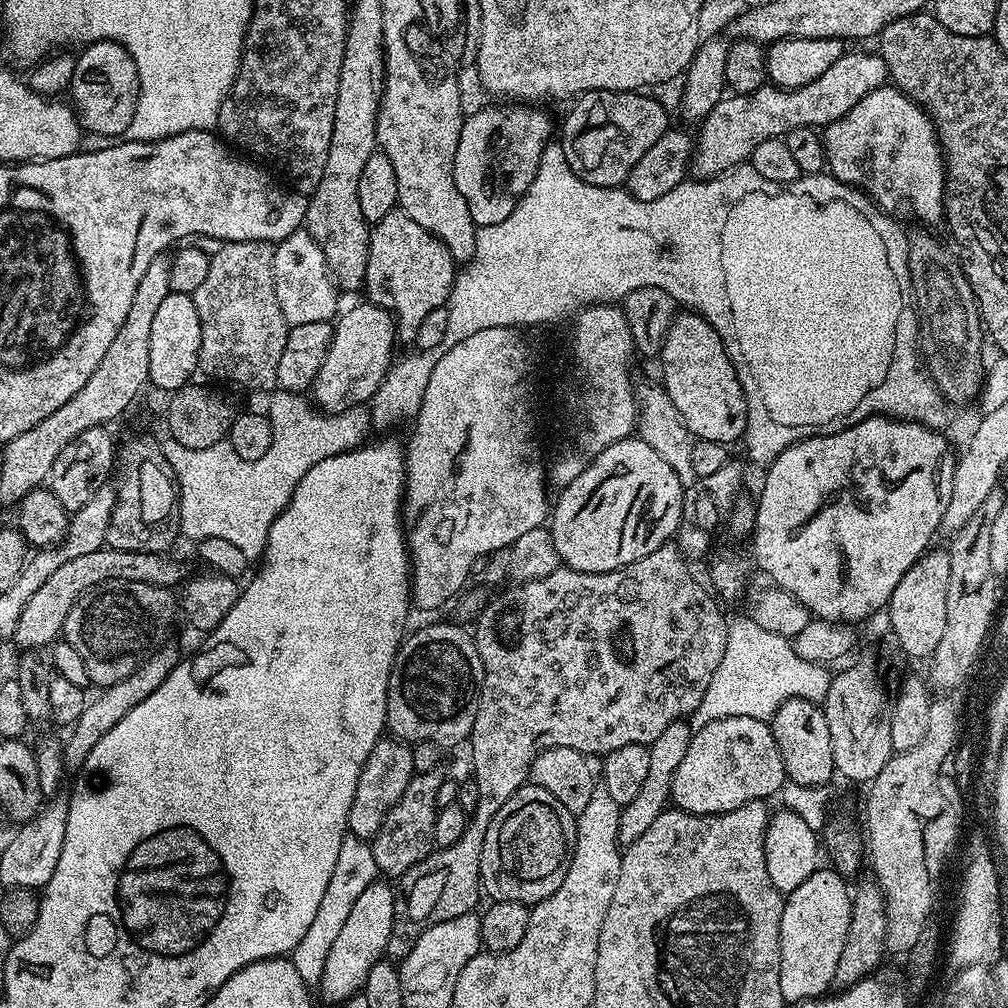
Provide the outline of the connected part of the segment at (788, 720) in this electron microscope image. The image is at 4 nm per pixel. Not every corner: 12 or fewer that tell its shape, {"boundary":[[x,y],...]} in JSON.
{"boundary":[[814,700],[772,715],[785,777],[824,788],[836,772],[830,726]]}

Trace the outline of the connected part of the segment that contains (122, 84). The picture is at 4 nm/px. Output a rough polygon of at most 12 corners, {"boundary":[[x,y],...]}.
{"boundary":[[94,42],[70,89],[88,132],[123,137],[140,93],[134,58]]}

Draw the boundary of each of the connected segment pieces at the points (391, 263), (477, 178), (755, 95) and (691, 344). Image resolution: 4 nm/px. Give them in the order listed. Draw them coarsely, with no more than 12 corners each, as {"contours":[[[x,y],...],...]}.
{"contours":[[[405,212],[371,225],[363,291],[401,341],[447,305],[458,264]],[[543,107],[465,119],[454,182],[480,228],[510,215],[553,139]],[[848,50],[804,87],[727,95],[699,123],[690,165],[712,179],[761,142],[825,128],[888,79]],[[718,330],[666,334],[662,387],[695,439],[731,445],[748,406]]]}

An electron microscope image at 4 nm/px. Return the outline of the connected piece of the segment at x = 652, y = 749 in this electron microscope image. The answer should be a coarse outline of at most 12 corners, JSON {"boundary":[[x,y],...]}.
{"boundary":[[679,719],[648,745],[650,771],[620,809],[621,845],[669,807],[694,729]]}

